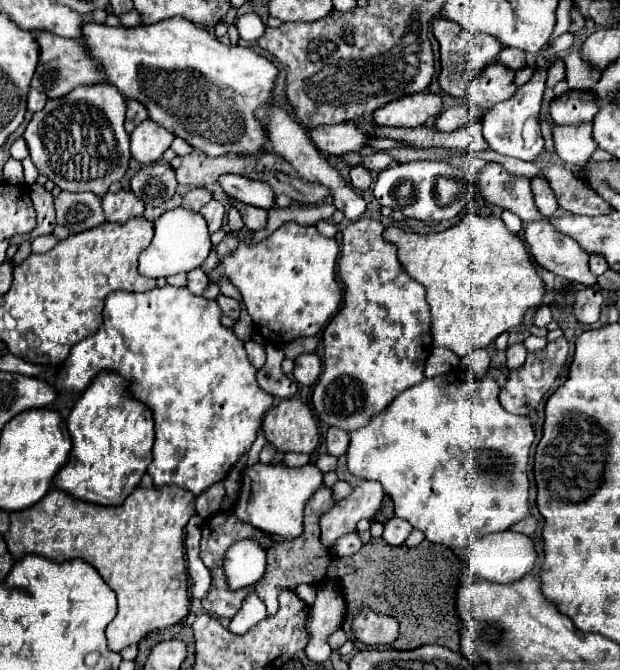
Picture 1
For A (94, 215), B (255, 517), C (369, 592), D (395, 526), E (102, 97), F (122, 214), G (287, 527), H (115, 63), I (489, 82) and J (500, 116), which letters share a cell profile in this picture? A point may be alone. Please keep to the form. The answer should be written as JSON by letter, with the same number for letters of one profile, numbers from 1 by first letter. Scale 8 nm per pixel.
{"A":1,"B":2,"C":3,"D":4,"E":5,"F":6,"G":2,"H":7,"I":8,"J":9}

